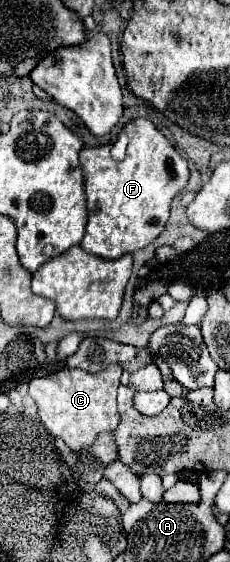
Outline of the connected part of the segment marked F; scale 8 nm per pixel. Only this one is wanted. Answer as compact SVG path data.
M136 118L126 124L130 138L126 158L116 162L110 156L110 144L82 148L80 166L84 172L84 188L88 198L88 226L80 246L106 260L136 252L154 242L164 230L172 198L186 186L190 170L186 158L164 138L164 134L148 120Z

